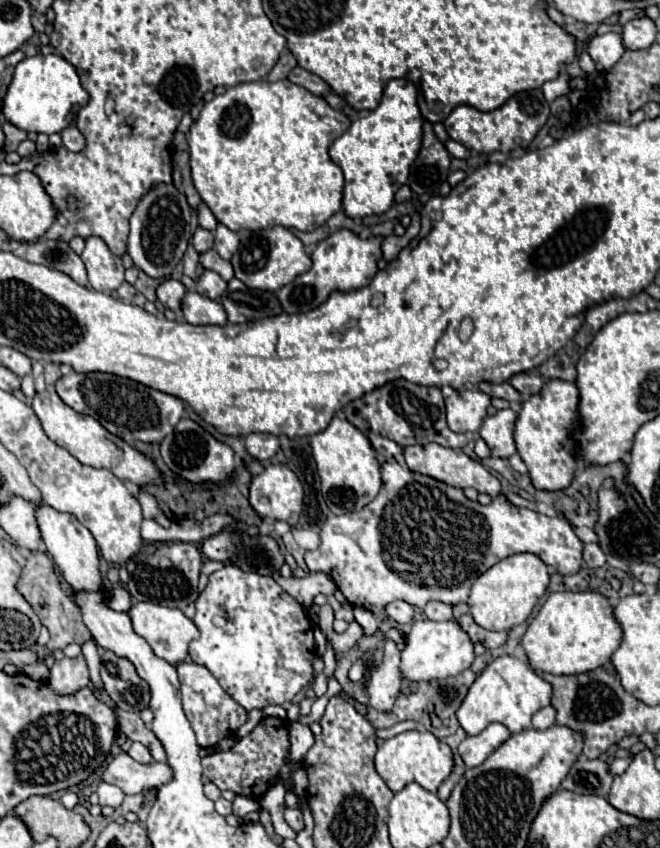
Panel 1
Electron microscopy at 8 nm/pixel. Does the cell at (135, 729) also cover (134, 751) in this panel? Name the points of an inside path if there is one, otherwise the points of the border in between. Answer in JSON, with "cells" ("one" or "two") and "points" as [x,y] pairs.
{"cells":"two","points":[[133,741],[141,742],[141,744],[147,746],[147,748],[151,751],[151,756],[153,757],[154,761]]}

